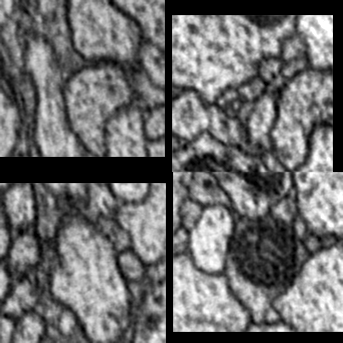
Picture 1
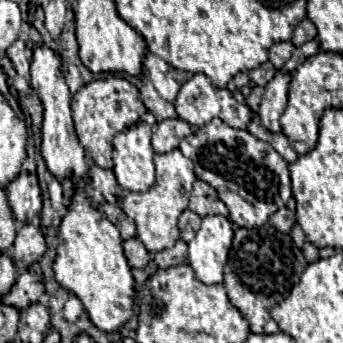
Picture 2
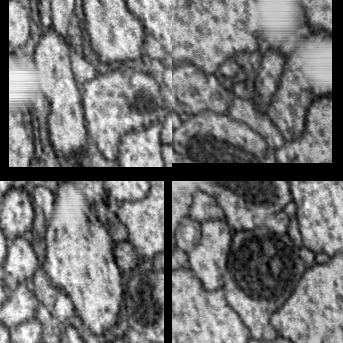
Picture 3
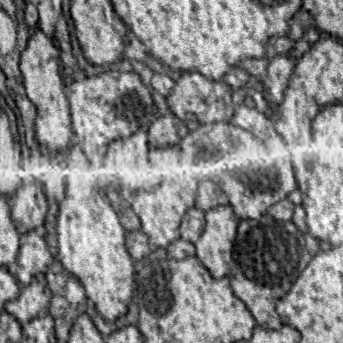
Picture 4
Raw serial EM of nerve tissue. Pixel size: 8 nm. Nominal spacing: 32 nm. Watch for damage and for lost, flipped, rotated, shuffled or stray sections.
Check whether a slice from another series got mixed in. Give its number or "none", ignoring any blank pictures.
none

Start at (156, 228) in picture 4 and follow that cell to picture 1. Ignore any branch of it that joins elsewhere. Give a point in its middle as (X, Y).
(151, 224)

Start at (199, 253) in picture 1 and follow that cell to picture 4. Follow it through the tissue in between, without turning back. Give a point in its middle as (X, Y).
(215, 249)

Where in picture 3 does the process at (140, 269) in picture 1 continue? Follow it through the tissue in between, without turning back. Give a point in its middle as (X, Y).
(127, 260)

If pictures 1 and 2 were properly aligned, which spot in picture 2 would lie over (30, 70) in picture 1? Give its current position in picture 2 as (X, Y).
(37, 85)

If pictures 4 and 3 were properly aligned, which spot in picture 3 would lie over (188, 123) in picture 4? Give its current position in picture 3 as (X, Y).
(182, 114)

